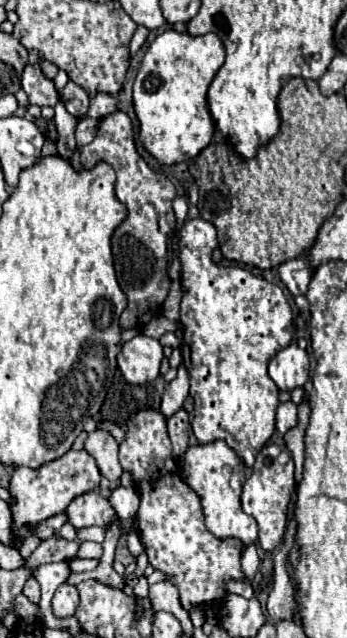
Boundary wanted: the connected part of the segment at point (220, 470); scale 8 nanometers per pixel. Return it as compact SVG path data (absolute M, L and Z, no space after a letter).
M225 441L191 445L185 451L183 459L179 459L181 475L201 495L201 505L203 505L207 529L219 539L237 537L245 545L249 545L257 539L257 521L253 517L249 517L247 513L243 513L241 501L239 501L241 489L231 487L231 471L233 471L235 465L239 465L239 457Z

